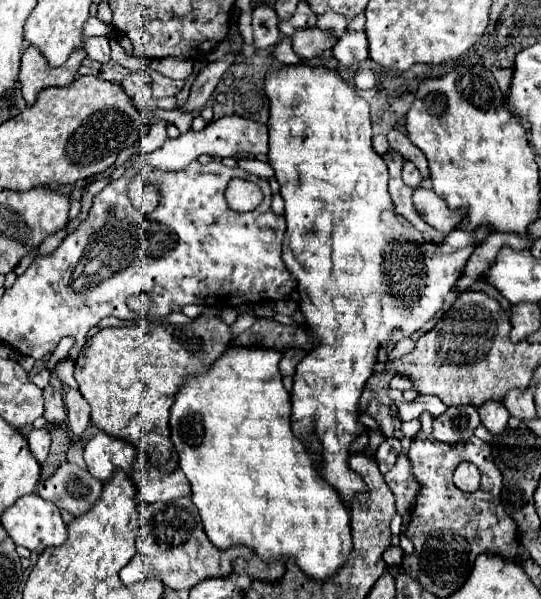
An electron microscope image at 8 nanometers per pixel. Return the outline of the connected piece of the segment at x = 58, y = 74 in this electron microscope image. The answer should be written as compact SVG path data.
M29 46L23 52L21 72L19 72L19 82L21 82L21 92L23 92L25 102L29 106L35 104L37 94L43 88L49 88L49 86L69 86L75 80L77 70L79 70L79 66L81 66L85 56L87 56L87 52L83 48L79 48L79 50L75 50L69 56L69 60L63 66L51 68L47 64L47 60L43 60L39 50L35 46Z

